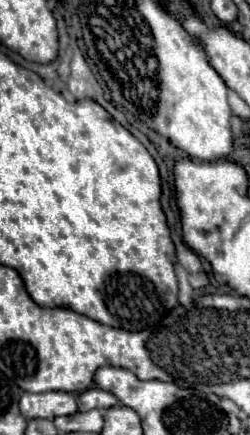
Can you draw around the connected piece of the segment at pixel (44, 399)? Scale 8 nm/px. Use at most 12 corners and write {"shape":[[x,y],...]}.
{"shape":[[25,392],[25,418],[69,416],[77,412],[71,392]]}

